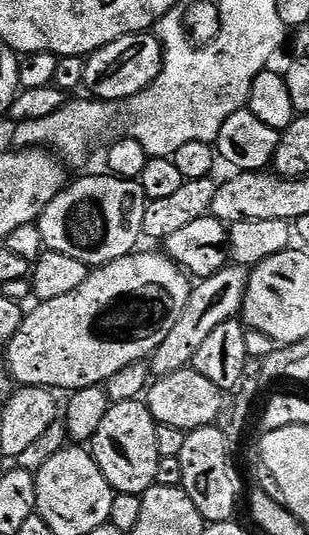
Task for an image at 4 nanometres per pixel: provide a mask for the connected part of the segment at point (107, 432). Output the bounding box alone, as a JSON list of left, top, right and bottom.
[90,401,157,495]

